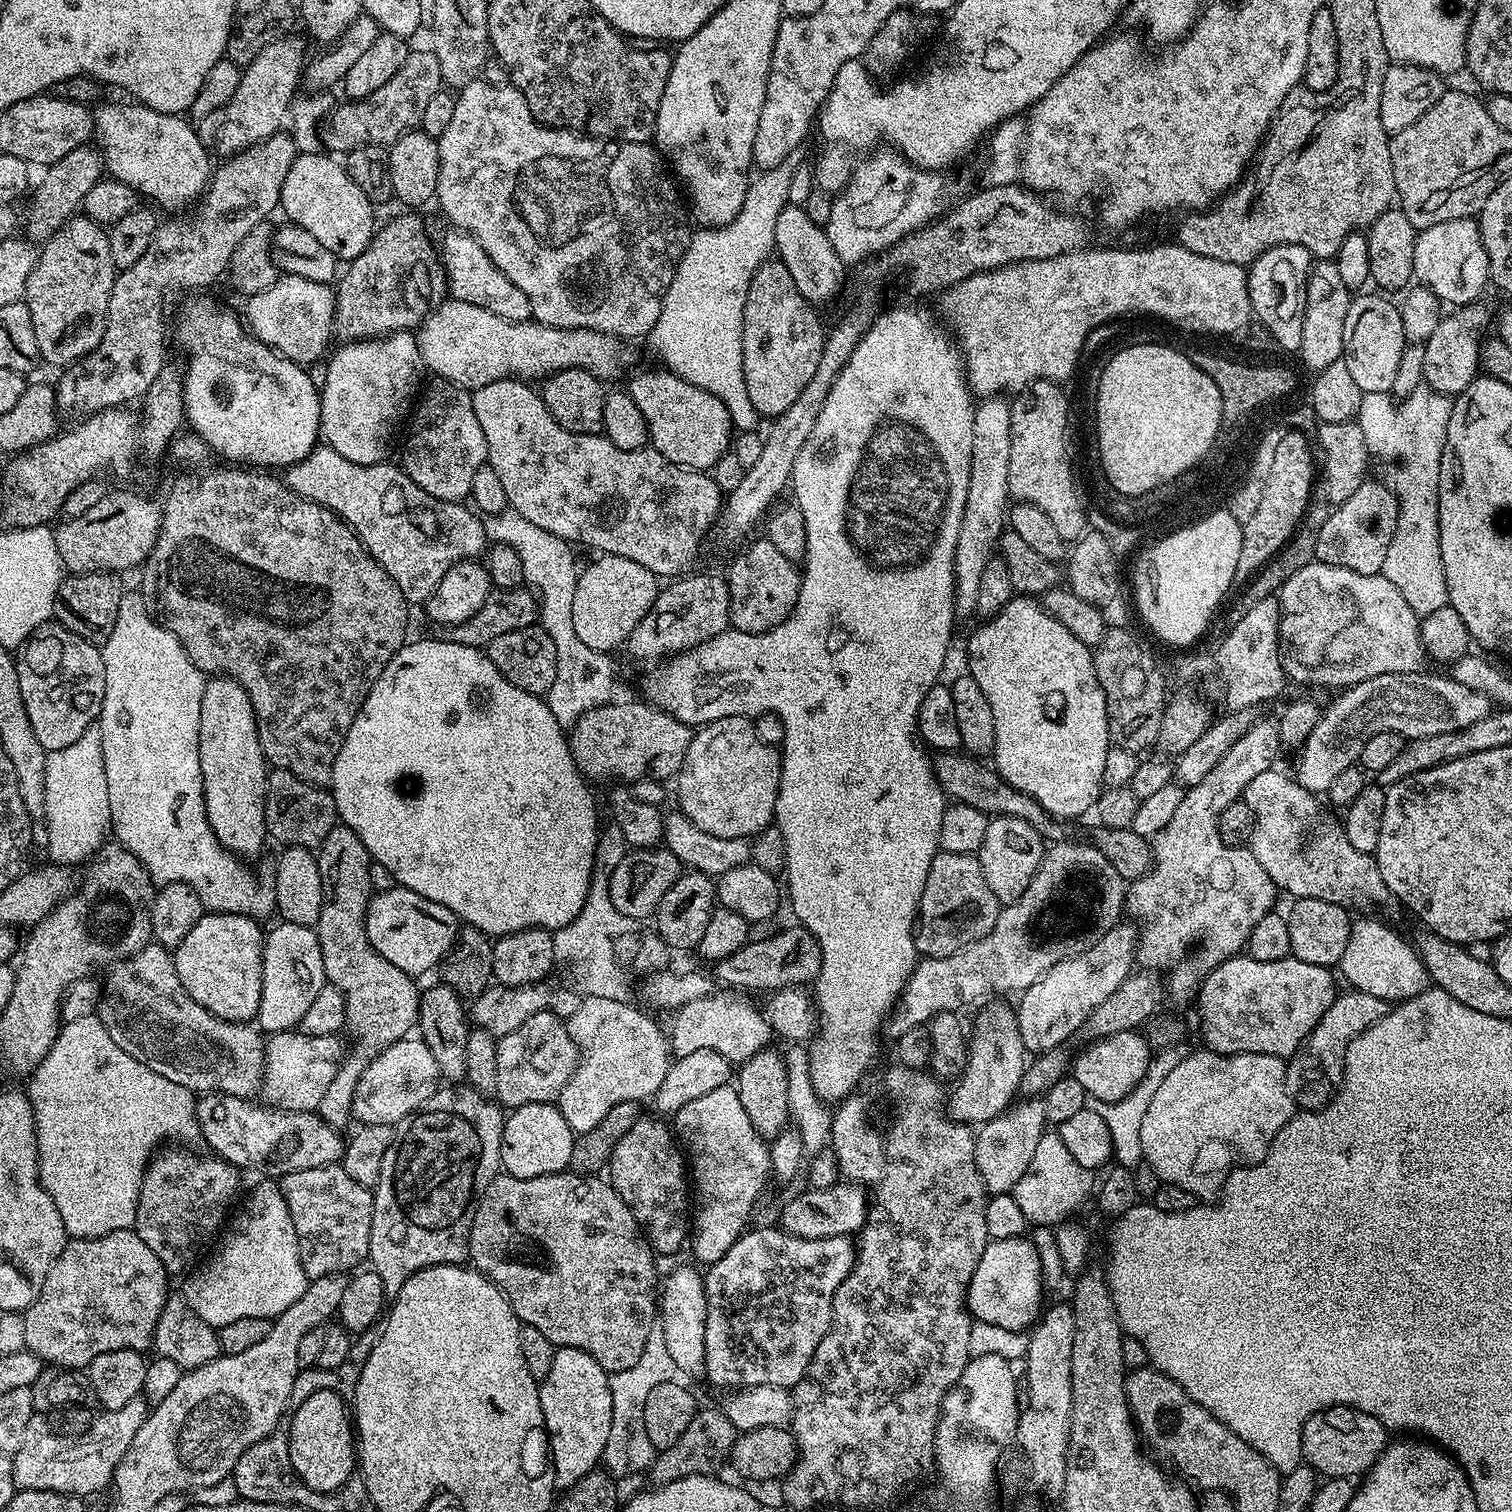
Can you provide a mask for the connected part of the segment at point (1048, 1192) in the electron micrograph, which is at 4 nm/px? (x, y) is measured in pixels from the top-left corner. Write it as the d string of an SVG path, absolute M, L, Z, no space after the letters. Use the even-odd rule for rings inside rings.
M1052 1130L1045 1131L1043 1138L1038 1142L1038 1150L1034 1150L1034 1158L1030 1158L1030 1166L1026 1174L1017 1182L1011 1194L1026 1214L1029 1225L1056 1226L1067 1221L1068 1216L1084 1199L1091 1197L1094 1192L1093 1173L1089 1169L1078 1166L1074 1162L1070 1150L1066 1150L1062 1138Z

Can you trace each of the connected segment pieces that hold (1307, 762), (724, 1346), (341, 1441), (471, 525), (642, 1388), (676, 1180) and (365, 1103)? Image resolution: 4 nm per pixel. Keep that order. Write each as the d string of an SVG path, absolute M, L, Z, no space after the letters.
M1424 671L1382 674L1343 689L1337 695L1340 697L1321 711L1318 726L1314 726L1310 738L1298 749L1296 783L1313 794L1327 793L1334 778L1359 761L1362 746L1379 732L1398 732L1414 740L1462 730L1488 716L1490 701L1485 692L1462 686L1451 675L1435 676Z
M779 1226L745 1231L703 1273L706 1296L705 1360L707 1383L727 1390L778 1386L789 1390L808 1374L818 1342L832 1325L832 1303L838 1286L856 1265L853 1237L802 1238Z
M324 1389L308 1395L293 1409L290 1430L286 1432L293 1470L306 1486L320 1493L336 1492L356 1470L356 1440L350 1412L336 1391Z
M317 446L304 460L287 469L286 483L302 498L342 516L356 532L356 537L364 543L365 550L378 561L382 570L386 570L386 574L390 574L390 578L394 578L409 605L423 605L432 597L438 582L442 582L442 574L446 574L450 566L485 555L486 537L483 531L478 530L477 513L467 503L439 500L434 498L434 494L426 494L422 486L405 474L403 467L396 465L395 468L390 463L358 465L347 461L329 446Z
M660 1326L650 1330L650 1338L646 1338L646 1350L642 1350L642 1358L630 1366L630 1370L611 1373L610 1394L612 1395L612 1417L610 1418L610 1438L606 1438L603 1467L613 1477L628 1476L631 1472L651 1469L658 1452L653 1448L649 1436L646 1435L646 1422L642 1418L642 1410L646 1410L646 1398L654 1386L662 1386L662 1382L673 1379L677 1375L676 1366L666 1350L666 1341Z
M647 1118L636 1120L634 1126L630 1126L627 1134L618 1142L618 1146L614 1146L612 1158L606 1165L607 1171L612 1171L612 1176L610 1175L612 1187L622 1198L622 1202L630 1206L637 1225L643 1231L644 1228L648 1231L647 1239L650 1241L650 1247L653 1253L661 1257L674 1255L683 1244L685 1247L690 1236L690 1172L686 1167L685 1153L678 1147L673 1133L669 1129L668 1132L660 1120L647 1120Z
M405 1038L390 1045L385 1052L379 1052L366 1066L358 1086L354 1090L352 1115L361 1125L391 1124L393 1126L418 1110L438 1091L442 1077L434 1054L424 1044L423 1039Z

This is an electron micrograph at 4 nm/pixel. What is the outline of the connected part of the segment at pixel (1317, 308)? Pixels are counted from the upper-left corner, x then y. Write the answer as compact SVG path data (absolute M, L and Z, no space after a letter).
M1328 258L1313 263L1308 274L1306 286L1306 306L1304 307L1304 321L1302 322L1302 346L1299 359L1304 359L1304 364L1312 368L1313 373L1320 372L1330 362L1341 359L1344 354L1344 339L1342 330L1346 326L1346 310L1354 299L1346 283L1342 282L1338 274L1338 266Z

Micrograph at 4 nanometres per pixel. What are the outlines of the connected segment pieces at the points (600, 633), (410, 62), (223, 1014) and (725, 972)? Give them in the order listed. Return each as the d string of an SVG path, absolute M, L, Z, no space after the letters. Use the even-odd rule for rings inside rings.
M600 554L595 557L593 564L583 565L582 571L576 577L574 586L574 630L590 650L608 652L625 643L628 636L646 618L648 612L656 607L656 594L658 591L658 577L646 566L638 566L638 562L630 562L630 558Z
M431 50L409 51L406 62L402 62L402 67L394 73L390 82L386 82L386 86L378 86L374 94L361 100L348 100L333 107L332 115L322 128L323 147L332 154L347 154L363 144L392 145L402 138L402 134L419 129L430 98L442 91L443 84L442 69Z
M208 912L174 950L182 986L210 1014L235 1024L255 1021L262 1002L262 962L265 933L253 917Z
M793 926L781 927L772 937L749 939L746 944L734 953L711 965L711 975L717 981L729 984L729 989L745 988L748 992L760 992L766 988L768 992L775 992L783 988L801 987L806 982L815 981L821 968L822 950L818 946L818 938L810 934L810 930Z

